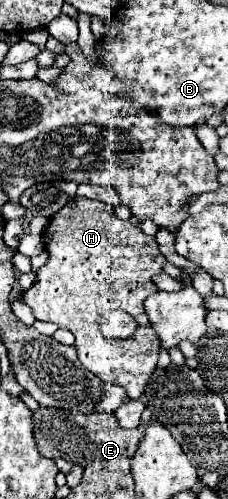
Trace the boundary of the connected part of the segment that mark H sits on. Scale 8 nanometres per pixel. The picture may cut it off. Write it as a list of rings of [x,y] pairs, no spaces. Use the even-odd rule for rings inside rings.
[[[73,197],[59,213],[49,219],[49,225],[43,235],[45,251],[49,253],[47,263],[35,271],[35,283],[19,295],[19,301],[27,303],[39,321],[53,321],[61,329],[67,329],[75,335],[77,357],[91,373],[95,373],[105,385],[121,385],[131,399],[139,399],[145,389],[151,373],[155,371],[159,357],[159,341],[157,335],[149,329],[149,321],[143,309],[143,301],[159,291],[153,283],[153,275],[161,273],[167,259],[159,251],[155,237],[143,235],[139,227],[133,223],[125,223],[115,217],[115,211],[105,201]],[[109,309],[129,309],[129,315],[139,323],[137,331],[129,339],[107,339],[103,337],[99,325],[107,316]]]

